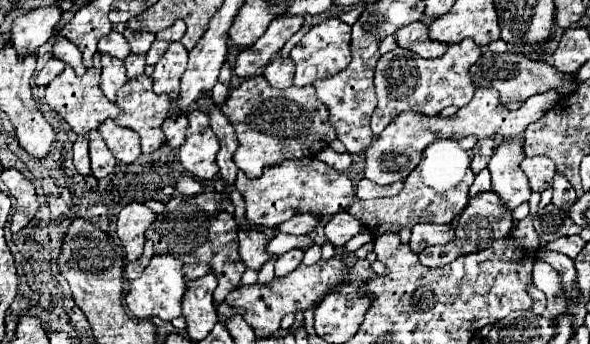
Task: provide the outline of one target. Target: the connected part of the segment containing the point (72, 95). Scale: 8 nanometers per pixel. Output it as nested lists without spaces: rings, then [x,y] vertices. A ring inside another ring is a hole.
[[[95,54],[93,62],[97,62],[97,64],[91,66],[91,68],[87,68],[87,72],[85,72],[81,78],[75,76],[75,72],[73,72],[71,66],[67,66],[67,68],[47,86],[47,94],[45,94],[47,104],[49,104],[53,110],[57,110],[57,112],[65,118],[65,122],[73,128],[75,134],[87,134],[87,132],[91,132],[91,130],[97,130],[103,120],[107,120],[107,118],[117,118],[117,116],[121,114],[121,110],[119,110],[113,102],[109,102],[109,98],[105,98],[105,94],[103,94],[101,88],[99,88],[99,78],[101,78],[99,60],[101,60],[101,56]]]

